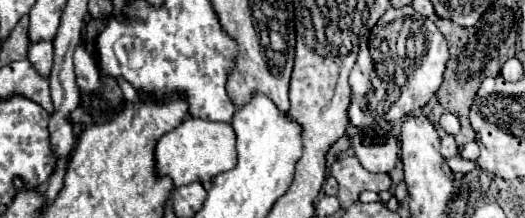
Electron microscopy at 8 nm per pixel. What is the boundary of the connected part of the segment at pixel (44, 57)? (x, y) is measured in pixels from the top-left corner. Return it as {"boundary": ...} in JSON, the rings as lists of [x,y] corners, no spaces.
{"boundary":[[[52,40],[34,42],[30,46],[30,52],[28,52],[30,62],[34,62],[34,66],[38,66],[40,74],[48,74],[52,70],[52,56],[54,56],[54,44],[52,44]]]}

